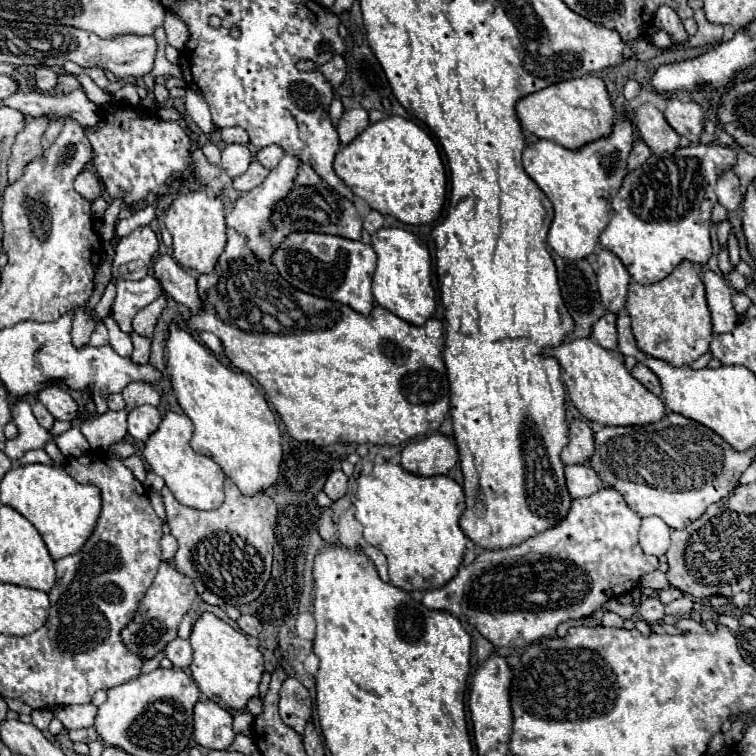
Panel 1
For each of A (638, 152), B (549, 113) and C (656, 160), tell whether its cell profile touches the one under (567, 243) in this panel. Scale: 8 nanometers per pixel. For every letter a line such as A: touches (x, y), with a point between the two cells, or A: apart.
A: touches (628, 155)
B: touches (577, 147)
C: touches (611, 208)

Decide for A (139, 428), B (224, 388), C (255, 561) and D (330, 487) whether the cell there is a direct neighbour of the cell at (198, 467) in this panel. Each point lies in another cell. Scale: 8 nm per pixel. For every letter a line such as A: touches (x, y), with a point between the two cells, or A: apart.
A: touches (152, 432)
B: touches (198, 451)
C: touches (195, 507)
D: apart

